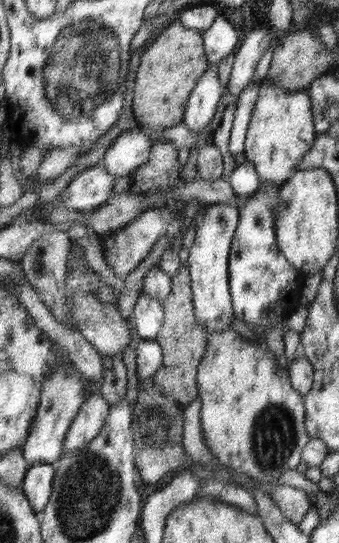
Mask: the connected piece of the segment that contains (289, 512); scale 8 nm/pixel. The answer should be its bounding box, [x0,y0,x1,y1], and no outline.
[267,483,311,525]

